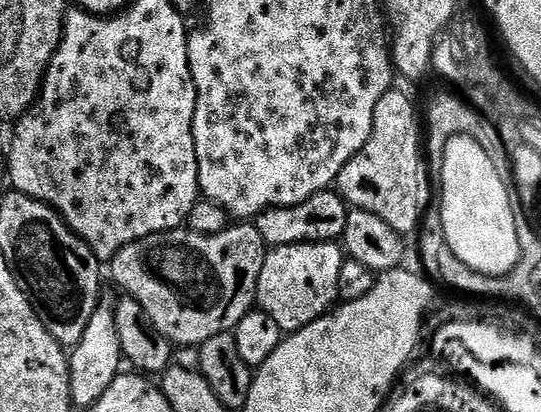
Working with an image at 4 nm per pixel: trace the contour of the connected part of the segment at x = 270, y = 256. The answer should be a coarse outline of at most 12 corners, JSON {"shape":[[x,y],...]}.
{"shape":[[342,244],[266,254],[256,306],[283,333],[338,302]]}

